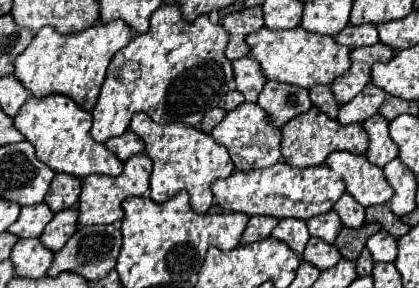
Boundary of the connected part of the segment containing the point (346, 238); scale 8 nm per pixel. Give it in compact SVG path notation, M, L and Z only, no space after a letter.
M365 223L365 225L361 225L359 229L347 229L347 227L345 227L345 229L337 235L337 239L335 239L333 243L335 243L335 247L339 249L339 253L341 253L343 259L355 261L355 259L361 255L367 239L369 239L371 235L375 235L379 229L381 229L379 223Z

